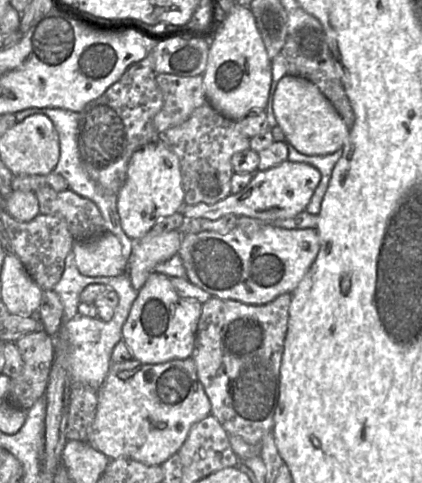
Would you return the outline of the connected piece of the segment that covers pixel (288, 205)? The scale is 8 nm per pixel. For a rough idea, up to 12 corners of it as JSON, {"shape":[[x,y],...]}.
{"shape":[[286,160],[256,171],[215,204],[184,204],[185,218],[261,220],[306,209],[315,166]]}

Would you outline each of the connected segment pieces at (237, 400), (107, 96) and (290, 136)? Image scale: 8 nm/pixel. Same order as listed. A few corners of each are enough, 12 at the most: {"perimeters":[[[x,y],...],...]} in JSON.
{"perimeters":[[[211,297],[192,353],[211,415],[261,446],[291,298]],[[151,51],[80,112],[83,168],[108,193],[158,141]],[[284,75],[274,113],[302,154],[343,148],[350,129],[310,80]]]}

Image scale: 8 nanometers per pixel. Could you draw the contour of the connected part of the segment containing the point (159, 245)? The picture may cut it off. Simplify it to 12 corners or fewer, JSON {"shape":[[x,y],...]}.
{"shape":[[152,229],[133,243],[128,262],[139,290],[154,268],[178,254],[178,230]]}

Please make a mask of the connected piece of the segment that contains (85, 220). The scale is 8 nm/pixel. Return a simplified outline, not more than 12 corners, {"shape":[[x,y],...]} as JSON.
{"shape":[[71,190],[35,192],[43,215],[60,214],[75,241],[106,232],[98,206]]}

